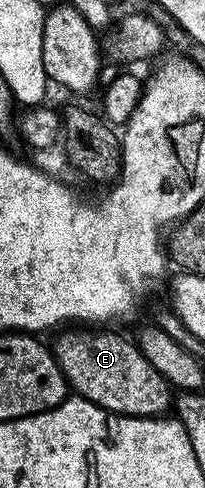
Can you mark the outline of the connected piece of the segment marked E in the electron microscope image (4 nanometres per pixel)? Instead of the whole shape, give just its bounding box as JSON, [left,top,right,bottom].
[52,331,172,417]

